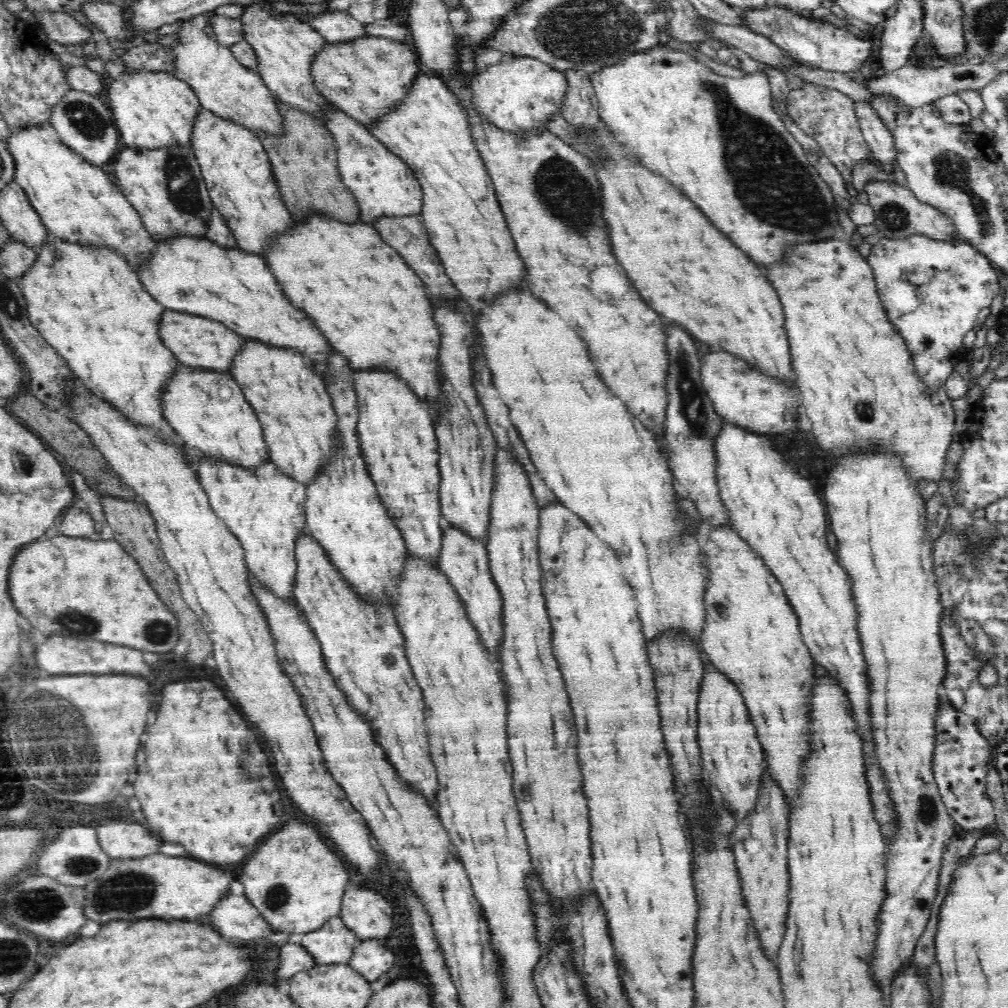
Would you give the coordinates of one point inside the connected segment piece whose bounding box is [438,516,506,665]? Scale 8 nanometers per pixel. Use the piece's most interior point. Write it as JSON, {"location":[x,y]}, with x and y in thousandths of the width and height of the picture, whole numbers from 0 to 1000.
{"location":[462,560]}

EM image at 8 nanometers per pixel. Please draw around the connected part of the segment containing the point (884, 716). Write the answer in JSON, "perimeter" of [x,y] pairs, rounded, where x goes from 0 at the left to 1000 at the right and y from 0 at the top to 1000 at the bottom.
{"perimeter":[[[857,454],[841,456],[839,466],[829,464],[819,480],[819,506],[823,510],[824,523],[831,538],[831,555],[847,574],[847,588],[854,615],[851,617],[857,638],[859,656],[863,659],[863,673],[867,679],[865,706],[871,722],[873,754],[887,780],[894,819],[891,837],[880,843],[881,891],[875,899],[875,919],[871,929],[870,948],[866,957],[867,968],[875,980],[882,983],[884,968],[888,962],[906,948],[908,937],[920,920],[923,902],[930,887],[936,835],[949,823],[947,815],[940,811],[934,795],[926,766],[924,752],[927,746],[927,712],[929,696],[934,689],[934,677],[938,668],[938,655],[932,632],[934,603],[928,580],[926,553],[919,528],[920,505],[910,489],[909,482],[899,476],[895,466],[885,456]]]}

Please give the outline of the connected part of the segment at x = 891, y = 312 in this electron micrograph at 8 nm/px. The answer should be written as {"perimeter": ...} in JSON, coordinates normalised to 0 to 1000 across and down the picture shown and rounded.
{"perimeter":[[[915,232],[898,237],[874,234],[871,242],[864,245],[864,252],[859,258],[866,268],[871,294],[874,295],[883,317],[891,324],[907,350],[911,369],[918,373],[919,380],[923,382],[937,380],[946,363],[957,356],[959,348],[955,344],[955,335],[969,318],[970,310],[982,304],[983,298],[991,292],[991,268],[959,240],[949,236],[933,239]]]}

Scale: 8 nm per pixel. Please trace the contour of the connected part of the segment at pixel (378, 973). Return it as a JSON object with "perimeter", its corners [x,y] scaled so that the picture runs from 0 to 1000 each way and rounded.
{"perimeter":[[[379,933],[355,935],[351,948],[347,951],[347,960],[359,966],[365,974],[373,974],[391,958],[389,944],[379,937]]]}

